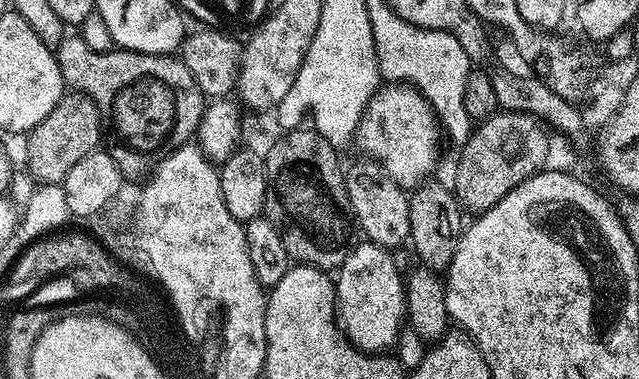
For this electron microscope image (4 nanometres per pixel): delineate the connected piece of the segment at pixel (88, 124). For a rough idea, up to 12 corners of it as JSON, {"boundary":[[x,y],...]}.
{"boundary":[[66,94],[27,133],[28,172],[63,185],[102,144],[96,104]]}

